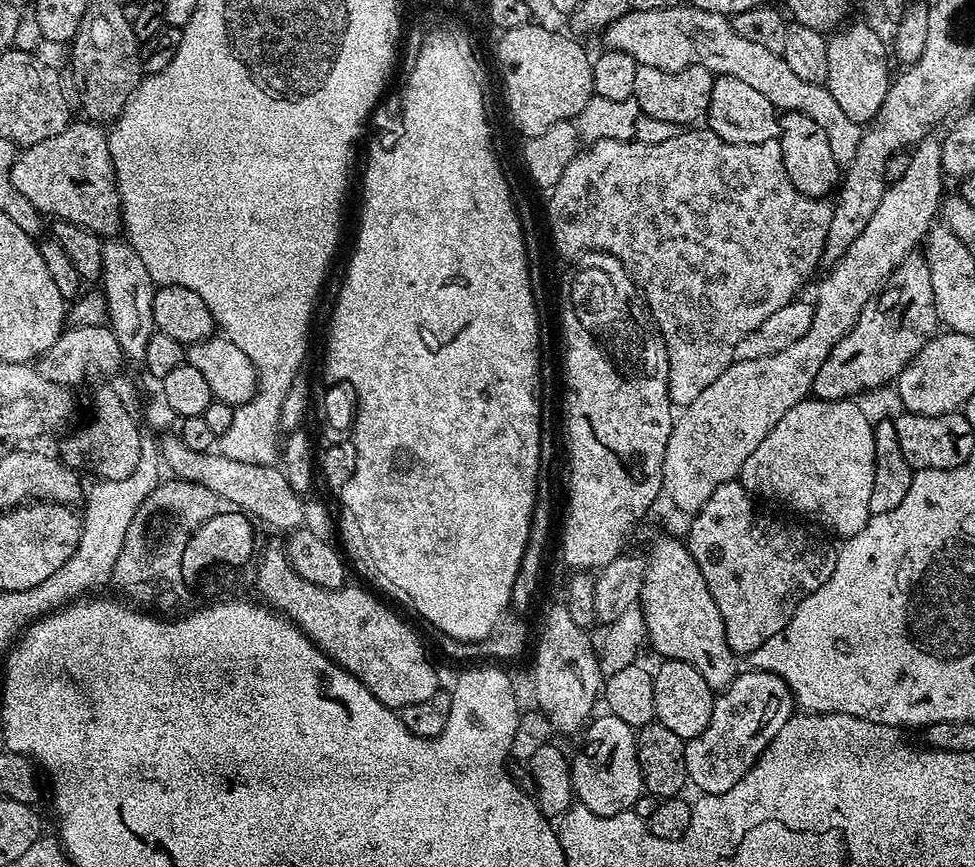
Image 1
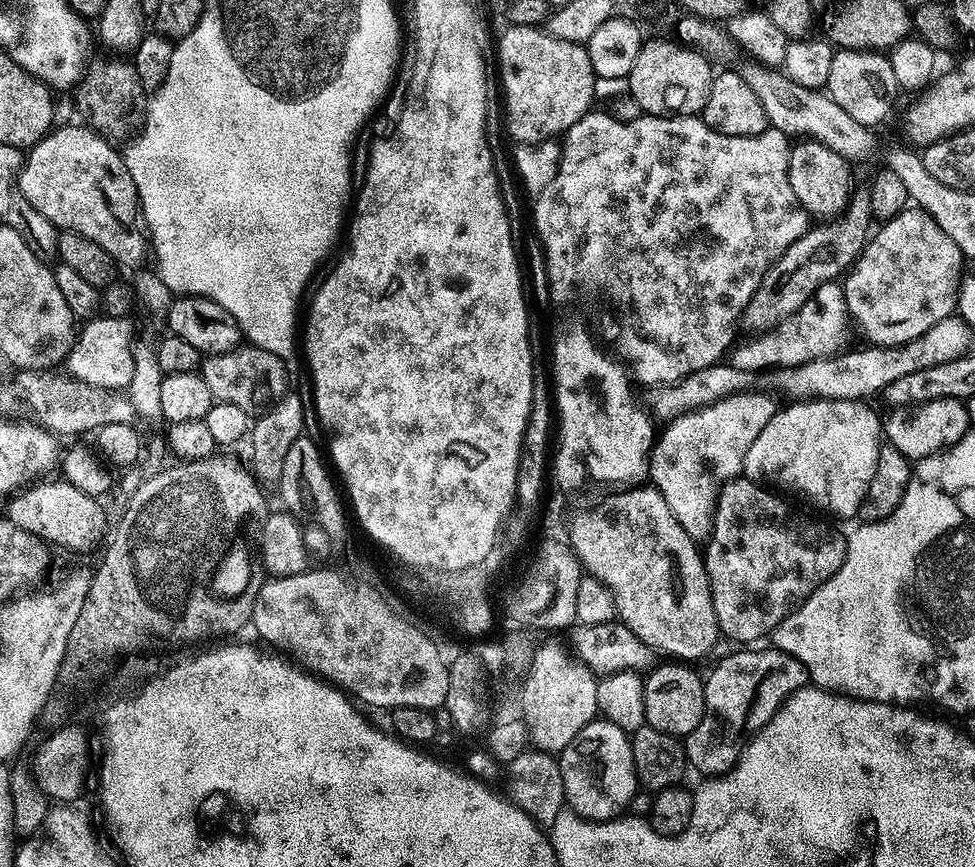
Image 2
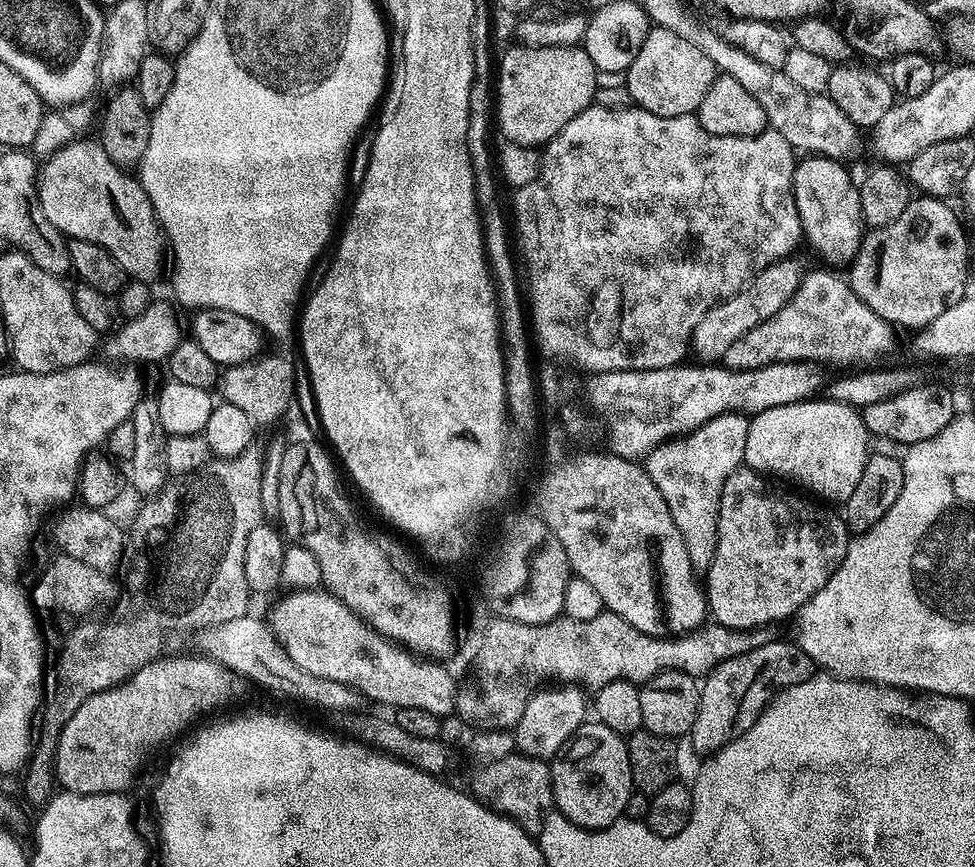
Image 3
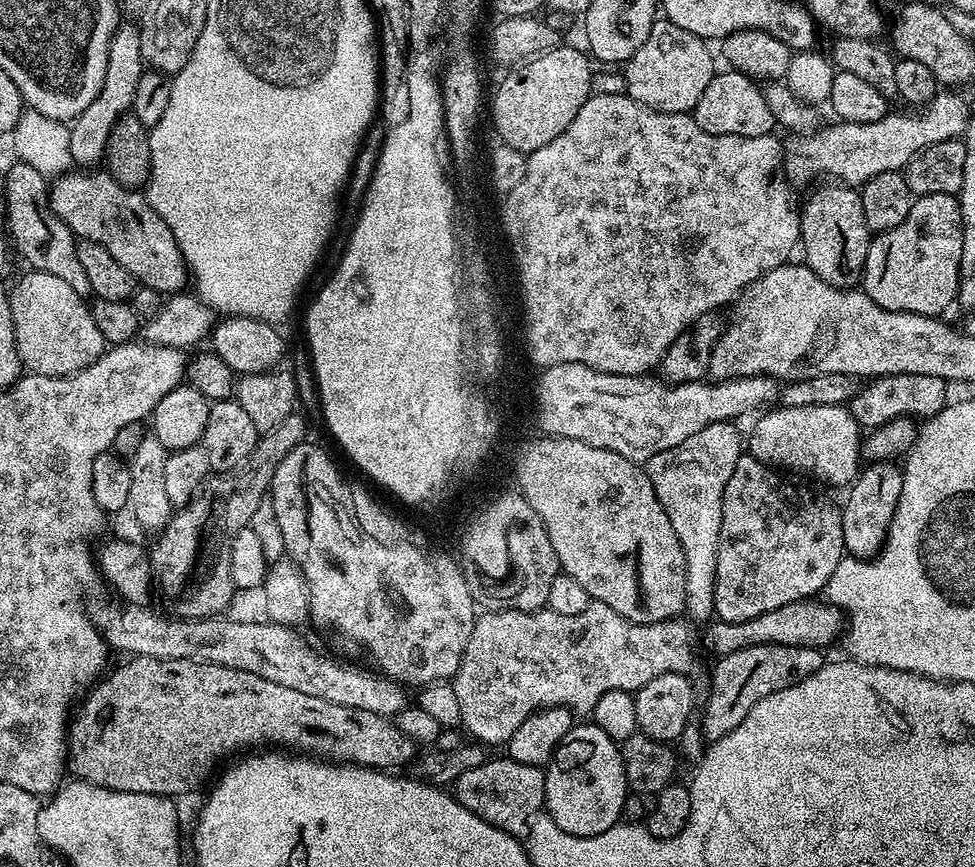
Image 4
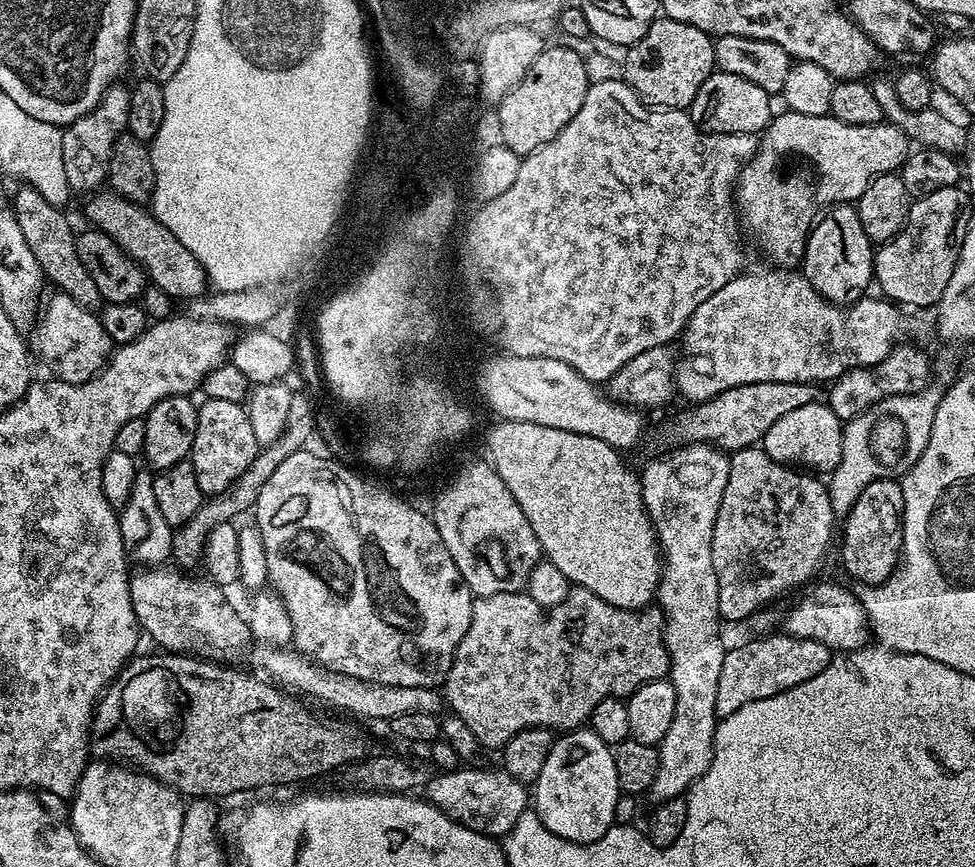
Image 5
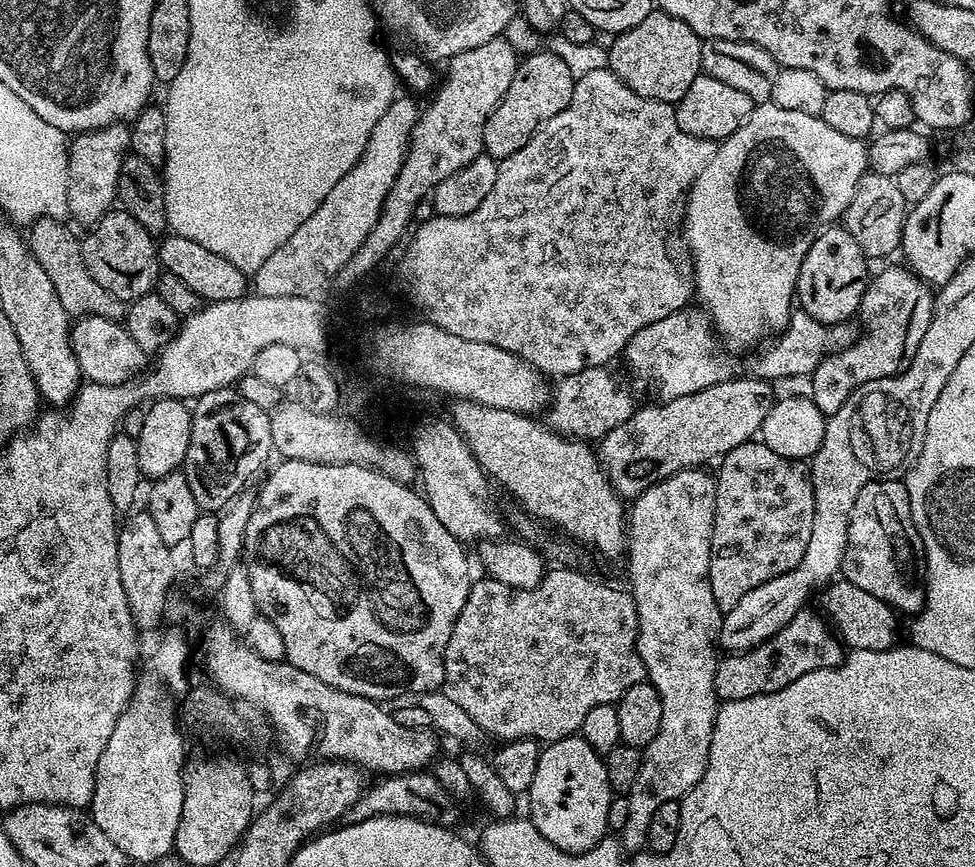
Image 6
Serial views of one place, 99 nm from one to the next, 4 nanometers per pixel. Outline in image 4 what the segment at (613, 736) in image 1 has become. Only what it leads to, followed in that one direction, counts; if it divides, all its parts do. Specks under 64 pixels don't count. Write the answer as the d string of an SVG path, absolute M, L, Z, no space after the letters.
M591 722L577 723L564 735L562 742L558 742L551 760L544 768L544 808L557 826L566 830L566 834L597 836L621 823L624 799L630 796L630 789L620 750L621 745L612 740L606 730Z

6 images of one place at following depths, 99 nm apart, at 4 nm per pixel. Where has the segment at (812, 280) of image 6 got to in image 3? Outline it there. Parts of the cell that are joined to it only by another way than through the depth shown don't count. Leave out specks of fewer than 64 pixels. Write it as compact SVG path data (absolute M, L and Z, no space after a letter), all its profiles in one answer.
M813 154L805 155L803 159L797 163L792 175L794 202L798 206L803 239L812 243L822 259L832 264L851 265L866 235L866 225L860 215L857 181L852 181L851 174L839 160Z

